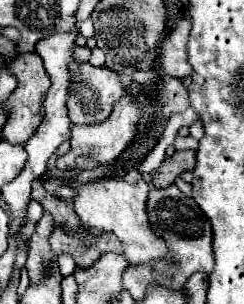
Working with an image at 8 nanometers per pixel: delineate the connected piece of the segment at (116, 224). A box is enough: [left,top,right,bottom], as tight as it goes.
[69,176,169,264]

